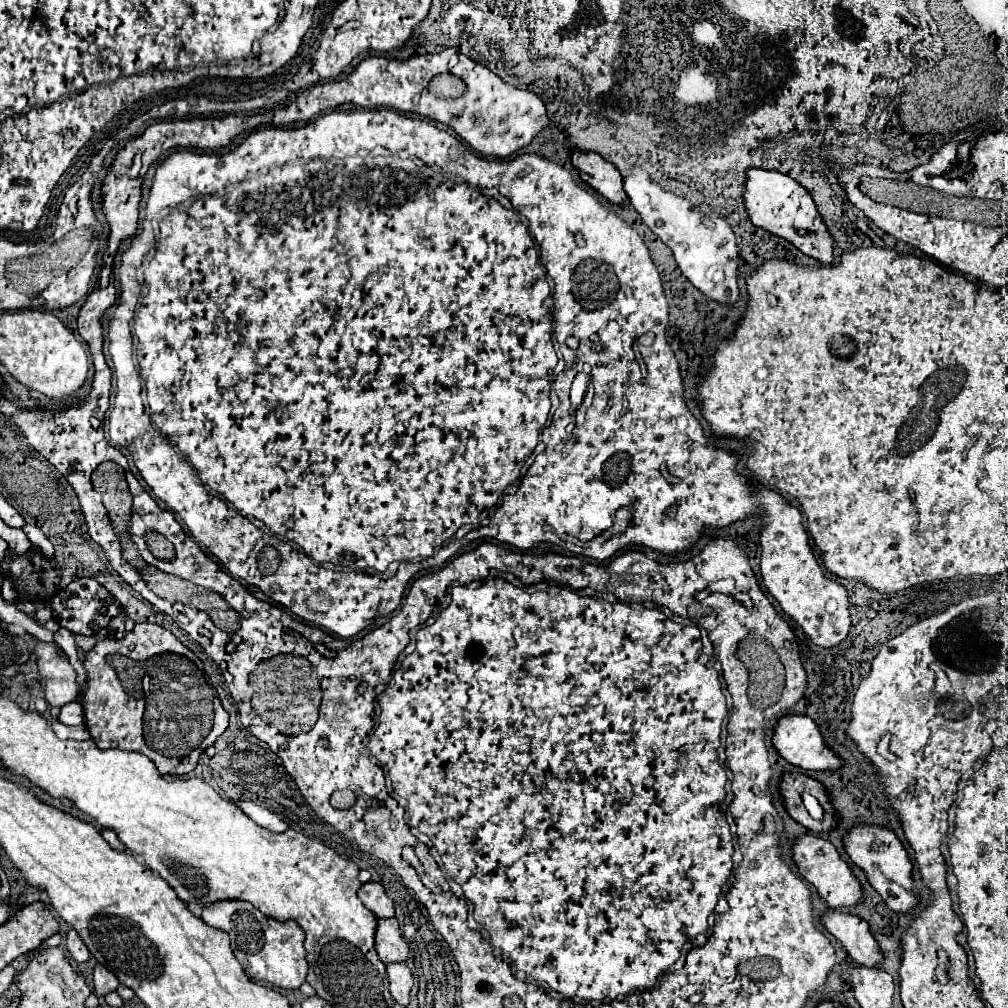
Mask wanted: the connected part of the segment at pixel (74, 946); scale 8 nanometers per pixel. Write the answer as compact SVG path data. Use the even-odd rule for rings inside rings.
M69 929L69 933L67 933L67 951L71 953L71 957L75 961L87 961L87 957L91 957L89 949L85 947L85 943L81 941L81 937L77 935L75 929Z

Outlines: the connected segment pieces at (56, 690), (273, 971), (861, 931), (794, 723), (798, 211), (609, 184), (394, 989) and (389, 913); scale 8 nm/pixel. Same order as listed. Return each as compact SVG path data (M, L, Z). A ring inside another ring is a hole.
M35 641L35 653L37 653L37 665L43 679L45 699L49 705L63 707L67 703L73 703L77 699L77 683L75 683L75 671L67 659L67 655L57 651L55 643L43 643Z
M219 901L203 909L201 919L211 927L223 929L231 937L231 949L251 979L267 981L281 989L299 989L305 983L309 969L303 949L305 933L295 921L273 921L247 901Z
M827 909L819 915L819 919L823 927L847 949L851 959L855 959L859 965L875 967L883 959L881 949L863 919L835 909Z
M785 715L773 727L773 747L791 765L807 771L839 769L841 759L825 747L819 727L807 715Z
M749 167L745 171L745 209L749 215L749 221L755 227L761 227L769 231L771 235L777 235L789 243L793 243L801 253L821 261L831 263L833 261L833 239L821 221L815 203L811 195L791 177L779 173L779 171L765 171L757 167Z
M571 149L571 163L579 171L581 179L605 199L615 205L627 203L627 195L623 191L623 177L613 163L605 161L599 153L579 149Z
M391 963L387 965L387 975L389 975L389 989L393 999L403 1007L409 1005L409 993L415 985L411 969L405 963Z
M365 883L359 889L359 899L363 901L363 905L367 905L367 909L371 909L379 919L387 919L387 917L395 917L395 909L393 909L393 901L385 895L385 889L381 883Z

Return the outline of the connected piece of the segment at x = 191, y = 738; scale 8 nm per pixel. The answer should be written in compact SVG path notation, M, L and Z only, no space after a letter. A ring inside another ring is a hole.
M139 623L121 641L99 641L85 657L89 673L87 689L83 689L85 725L99 749L125 749L147 755L161 775L185 775L199 763L201 753L217 741L227 729L229 715L223 709L217 691L211 689L203 675L203 663L177 641L167 629L151 623Z

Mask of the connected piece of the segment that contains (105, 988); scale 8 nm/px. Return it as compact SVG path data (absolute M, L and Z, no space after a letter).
M97 965L95 971L93 971L93 985L95 985L95 995L101 997L101 995L107 995L107 993L115 991L119 987L119 981L111 971Z

